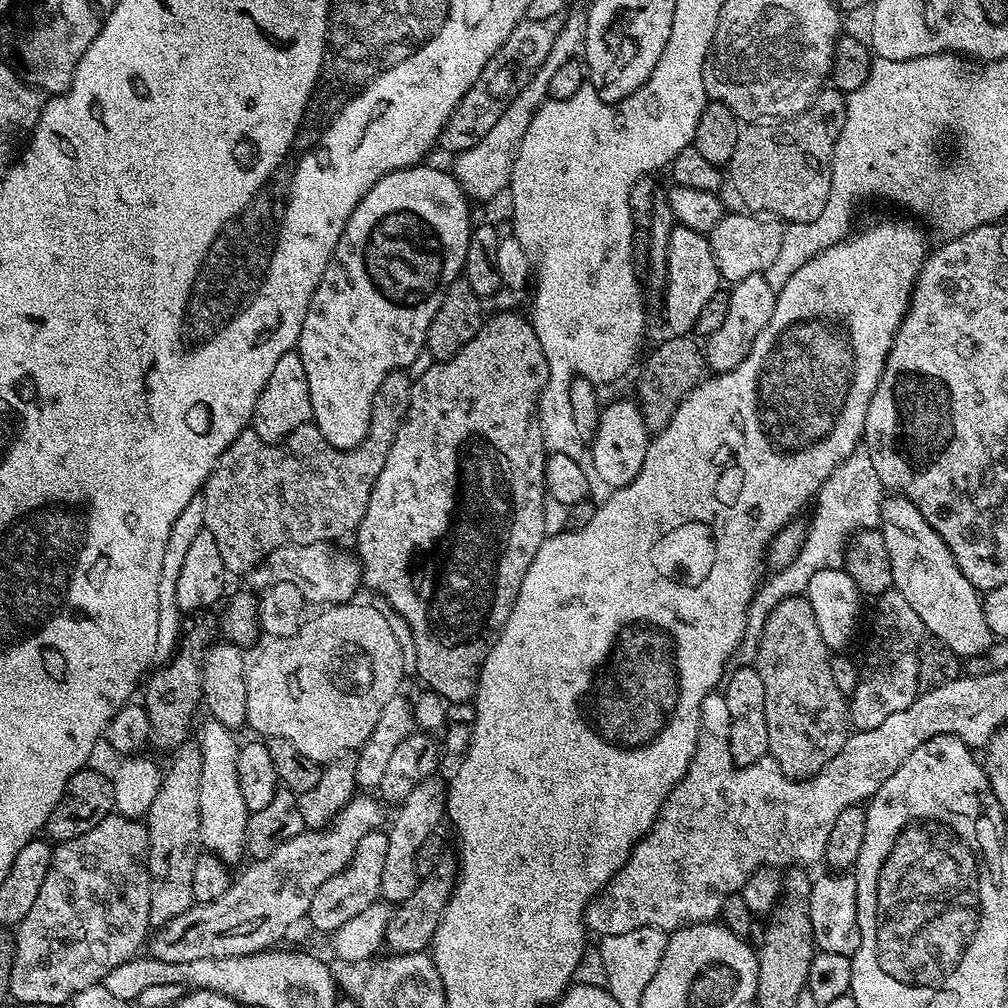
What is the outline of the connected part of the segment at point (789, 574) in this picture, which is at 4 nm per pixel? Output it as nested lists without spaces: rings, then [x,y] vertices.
[[[857,450],[831,472],[823,483],[814,501],[814,514],[810,520],[806,536],[796,556],[774,576],[765,579],[752,596],[747,610],[746,630],[739,646],[728,660],[729,671],[753,667],[761,644],[762,630],[773,610],[786,598],[803,595],[809,586],[810,578],[821,570],[838,569],[845,565],[849,540],[859,531],[874,530],[879,527],[881,500],[884,487],[874,462],[866,450]]]

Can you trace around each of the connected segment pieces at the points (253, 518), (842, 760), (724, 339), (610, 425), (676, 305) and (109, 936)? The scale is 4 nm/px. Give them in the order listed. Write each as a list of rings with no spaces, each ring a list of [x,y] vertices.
[[[404,370],[391,372],[382,378],[382,386],[378,386],[378,394],[374,394],[370,430],[366,438],[350,450],[330,446],[330,442],[326,442],[324,435],[311,422],[298,426],[298,430],[279,444],[267,444],[258,438],[256,432],[245,430],[234,438],[234,442],[230,442],[230,446],[226,446],[214,470],[208,475],[202,495],[206,502],[204,527],[214,534],[214,542],[218,542],[218,551],[222,553],[222,562],[229,573],[246,574],[274,550],[287,544],[323,544],[333,542],[347,532],[348,535],[355,533],[366,514],[374,482],[378,482],[378,474],[382,474],[382,466],[386,466],[386,454],[390,454],[390,446],[394,446],[398,426],[402,426],[406,418],[412,382]]]
[[[924,690],[917,695],[915,702],[909,708],[901,710],[898,714],[893,714],[891,718],[886,718],[886,722],[882,722],[882,726],[874,726],[874,730],[853,731],[849,735],[848,741],[842,746],[842,750],[838,750],[838,754],[834,754],[834,758],[830,758],[830,762],[826,762],[826,766],[822,766],[822,770],[818,770],[818,774],[814,774],[808,780],[792,780],[784,773],[780,763],[771,754],[764,756],[750,766],[742,766],[741,768],[737,766],[730,754],[730,710],[726,706],[726,698],[719,691],[709,692],[708,697],[702,702],[698,742],[694,750],[694,758],[690,762],[686,774],[672,788],[672,793],[666,798],[666,802],[660,808],[660,813],[652,823],[652,829],[633,846],[630,858],[620,867],[618,874],[614,874],[612,881],[588,903],[588,908],[584,912],[587,931],[589,933],[597,932],[597,937],[603,938],[610,934],[626,934],[626,930],[638,930],[639,928],[661,928],[664,932],[669,933],[678,928],[685,928],[688,924],[712,922],[719,917],[716,915],[723,910],[724,903],[735,892],[737,895],[750,878],[750,874],[754,874],[759,868],[767,866],[783,869],[784,864],[821,863],[824,860],[826,846],[830,842],[830,830],[834,827],[834,821],[838,819],[838,814],[842,814],[842,810],[846,810],[846,806],[863,805],[871,800],[872,795],[882,786],[882,782],[886,782],[886,778],[890,778],[890,774],[894,774],[894,770],[898,770],[898,766],[902,766],[902,762],[906,762],[906,758],[910,758],[910,754],[914,754],[914,750],[918,750],[918,746],[934,739],[935,736],[938,736],[936,696],[931,690]]]
[[[761,274],[742,278],[736,284],[731,285],[728,292],[730,310],[726,310],[726,318],[722,322],[722,327],[714,330],[714,334],[706,337],[702,344],[705,365],[713,373],[729,372],[734,370],[734,366],[741,365],[742,358],[750,354],[750,346],[754,346],[754,338],[758,338],[762,330],[766,330],[766,322],[770,322],[776,309],[777,294],[777,289],[772,288],[768,278],[767,275]]]
[[[635,399],[616,400],[613,404],[605,403],[600,410],[596,436],[590,441],[590,468],[595,479],[597,476],[608,490],[632,484],[634,478],[638,478],[638,470],[642,470],[642,462],[646,462],[649,443],[650,433]]]
[[[673,227],[668,243],[668,278],[662,285],[664,320],[669,328],[667,331],[673,336],[689,335],[695,329],[698,314],[702,314],[706,302],[710,302],[710,298],[714,298],[721,288],[718,262],[714,262],[707,235],[689,228]]]
[[[113,814],[102,818],[94,830],[86,830],[86,834],[78,834],[78,838],[61,840],[52,849],[50,870],[46,870],[46,878],[38,890],[38,899],[30,906],[26,918],[15,925],[14,966],[10,970],[10,996],[16,1004],[20,1003],[52,1003],[55,1006],[67,1005],[78,990],[86,990],[86,986],[101,983],[114,966],[122,966],[122,962],[133,959],[145,947],[150,936],[148,914],[150,912],[150,882],[148,881],[148,829],[139,819]]]

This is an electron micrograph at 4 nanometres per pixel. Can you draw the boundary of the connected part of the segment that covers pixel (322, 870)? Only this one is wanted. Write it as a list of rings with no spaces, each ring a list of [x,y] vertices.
[[[357,794],[353,796],[347,806],[345,806],[326,827],[299,832],[294,838],[282,842],[282,846],[275,848],[275,850],[266,858],[262,858],[261,860],[252,860],[251,863],[249,863],[249,868],[246,869],[241,876],[237,875],[235,879],[233,879],[232,883],[228,885],[226,894],[222,894],[222,898],[218,898],[214,902],[202,902],[201,904],[193,903],[192,907],[187,908],[187,910],[182,914],[178,914],[176,918],[170,918],[170,922],[159,925],[159,927],[151,933],[150,939],[147,941],[147,951],[156,960],[161,960],[162,962],[194,962],[197,958],[202,958],[205,962],[212,960],[227,962],[231,956],[249,956],[255,952],[267,952],[275,949],[277,945],[279,945],[276,943],[278,943],[279,940],[299,922],[299,920],[303,921],[305,917],[307,917],[308,911],[310,910],[310,898],[314,898],[314,893],[318,891],[318,886],[322,886],[322,882],[326,882],[326,878],[330,878],[334,874],[341,872],[341,870],[343,870],[343,868],[345,868],[350,862],[350,858],[354,858],[354,850],[358,850],[358,841],[362,838],[362,834],[375,832],[385,823],[386,812],[384,816],[384,812],[380,807],[382,807],[381,801],[377,799],[375,795]]]

